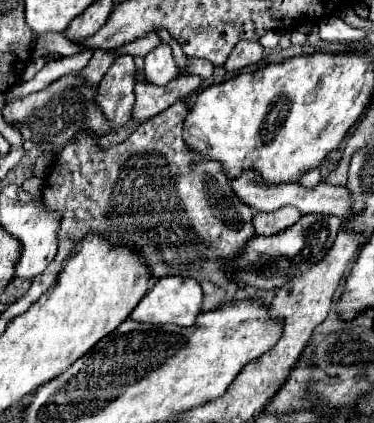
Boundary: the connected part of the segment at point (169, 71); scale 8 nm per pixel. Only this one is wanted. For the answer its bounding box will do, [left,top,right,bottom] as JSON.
[143,44,179,86]

